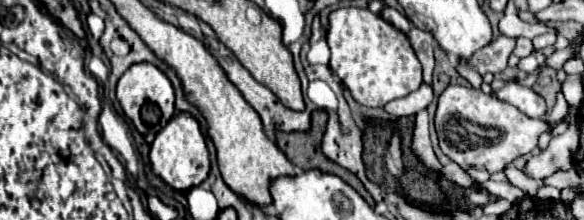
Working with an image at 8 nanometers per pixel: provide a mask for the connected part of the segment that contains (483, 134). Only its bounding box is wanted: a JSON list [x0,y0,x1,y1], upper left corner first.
[434,85,546,173]

